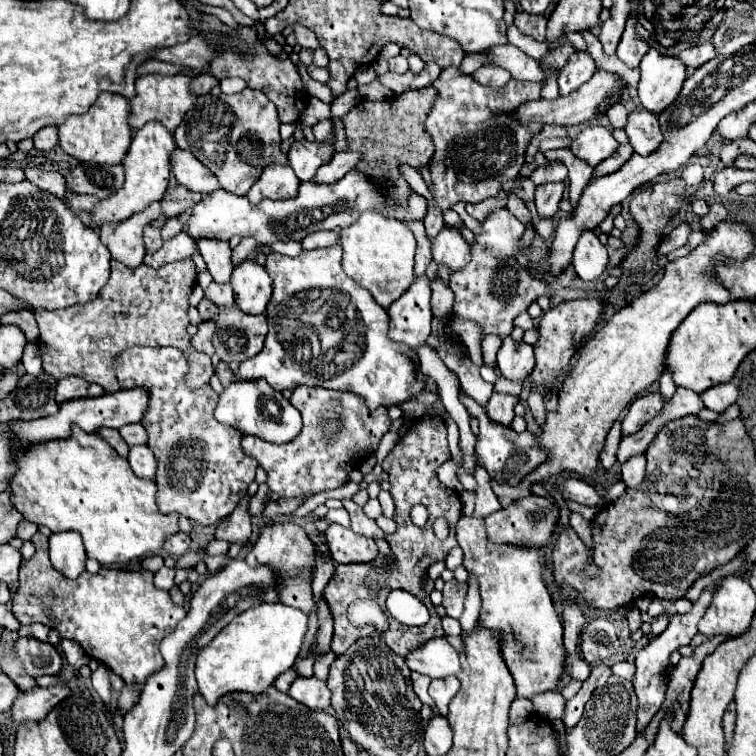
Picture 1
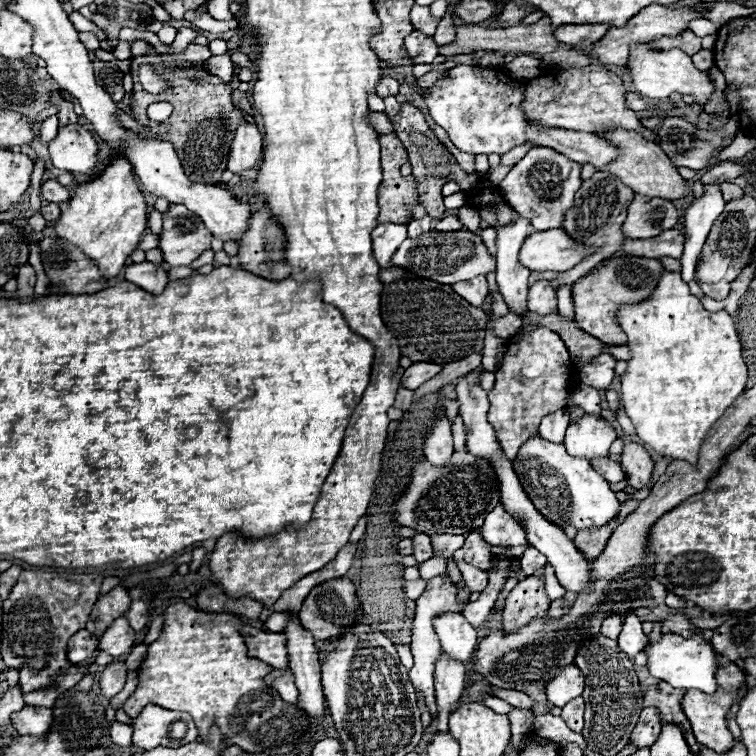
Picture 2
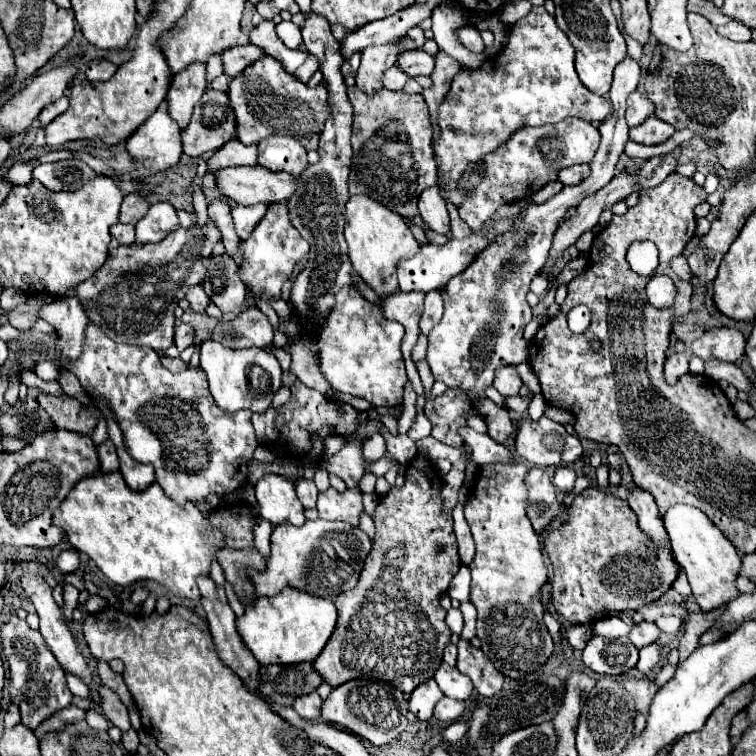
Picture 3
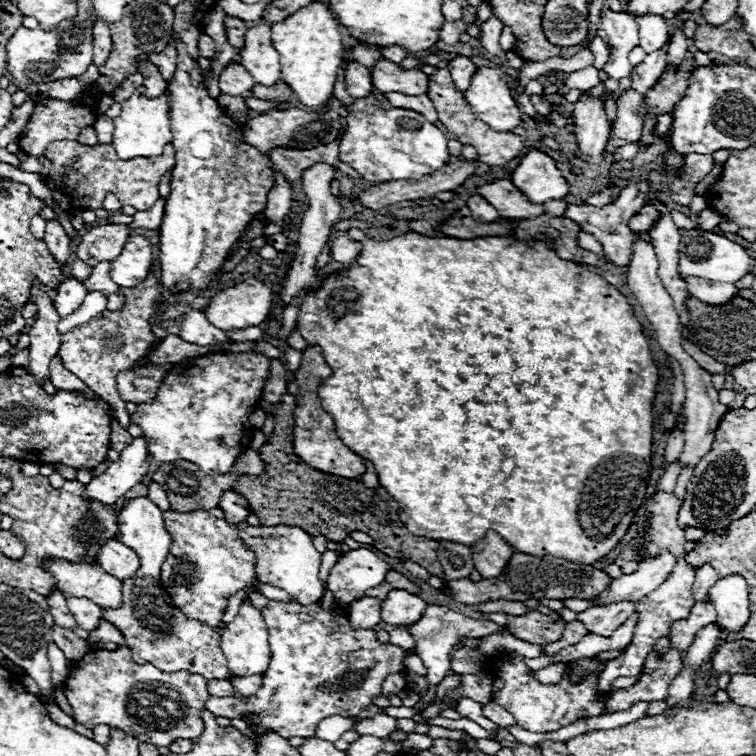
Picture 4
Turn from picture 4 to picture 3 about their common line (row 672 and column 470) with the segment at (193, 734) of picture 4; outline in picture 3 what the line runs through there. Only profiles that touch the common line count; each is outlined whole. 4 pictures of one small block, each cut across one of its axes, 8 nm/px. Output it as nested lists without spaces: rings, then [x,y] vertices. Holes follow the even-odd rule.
[[[534,6],[526,18],[512,26],[510,40],[498,56],[486,60],[480,68],[462,68],[454,76],[438,108],[440,138],[432,146],[440,196],[458,208],[466,200],[464,192],[476,188],[484,178],[484,170],[474,170],[474,166],[480,166],[486,154],[506,144],[524,126],[556,124],[574,116],[586,122],[602,122],[608,114],[610,102],[584,90],[574,70],[574,46],[570,38],[542,6]]]

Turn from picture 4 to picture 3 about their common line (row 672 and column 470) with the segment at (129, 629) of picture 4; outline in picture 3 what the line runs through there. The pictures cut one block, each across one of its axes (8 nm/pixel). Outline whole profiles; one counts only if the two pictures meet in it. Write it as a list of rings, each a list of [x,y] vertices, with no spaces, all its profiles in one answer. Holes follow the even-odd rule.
[[[566,118],[558,124],[518,130],[504,146],[484,158],[486,178],[466,194],[466,202],[458,208],[460,218],[472,230],[478,230],[488,218],[494,216],[498,206],[536,194],[548,182],[556,180],[556,174],[562,168],[570,168],[574,164],[590,164],[599,143],[598,129],[578,118]]]

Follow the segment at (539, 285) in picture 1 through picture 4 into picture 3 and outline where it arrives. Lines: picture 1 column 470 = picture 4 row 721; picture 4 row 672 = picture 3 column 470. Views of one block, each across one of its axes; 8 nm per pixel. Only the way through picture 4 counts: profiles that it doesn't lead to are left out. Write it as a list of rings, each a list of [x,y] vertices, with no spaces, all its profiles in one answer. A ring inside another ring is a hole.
[[[626,58],[624,62],[620,62],[620,66],[616,66],[614,82],[612,82],[612,88],[608,92],[608,98],[610,98],[610,104],[612,104],[612,114],[600,126],[602,140],[600,140],[600,148],[598,148],[594,160],[590,162],[590,176],[584,182],[580,182],[578,186],[562,188],[560,194],[556,194],[548,202],[534,204],[534,206],[526,208],[520,222],[510,230],[510,234],[496,236],[492,246],[484,248],[484,252],[478,254],[474,258],[474,262],[464,272],[460,272],[456,278],[452,278],[444,286],[444,290],[442,290],[444,316],[442,316],[440,324],[434,326],[432,332],[428,334],[428,350],[426,350],[426,360],[428,360],[428,364],[432,368],[432,374],[438,382],[444,382],[446,386],[458,386],[458,388],[466,390],[466,394],[484,396],[486,386],[490,386],[494,382],[494,370],[496,368],[512,364],[512,362],[526,362],[528,342],[522,338],[522,332],[524,332],[524,326],[532,320],[532,310],[526,302],[530,282],[532,282],[534,276],[538,276],[540,268],[544,268],[544,264],[548,260],[548,252],[552,248],[552,236],[558,228],[558,222],[568,212],[568,208],[578,206],[586,196],[600,190],[614,176],[614,166],[616,166],[620,154],[624,152],[624,144],[628,142],[628,124],[624,120],[626,98],[628,98],[630,92],[636,90],[638,80],[640,80],[640,64],[634,62],[632,58]]]

